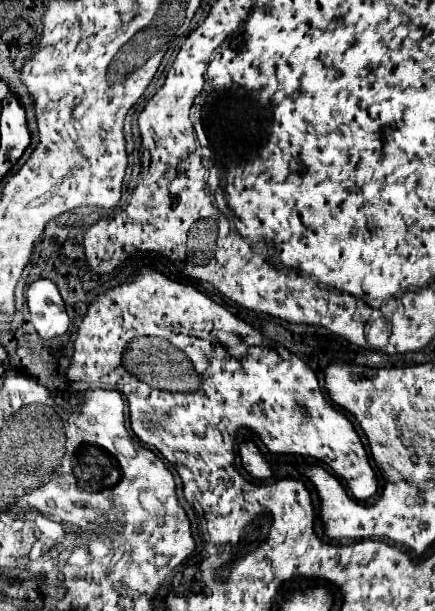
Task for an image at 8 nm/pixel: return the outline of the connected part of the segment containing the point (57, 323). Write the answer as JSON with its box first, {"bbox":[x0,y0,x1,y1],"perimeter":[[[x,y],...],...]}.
{"bbox":[26,280,70,338],"perimeter":[[[36,280],[34,284],[30,284],[26,292],[26,302],[32,324],[40,338],[56,338],[66,334],[70,318],[66,314],[62,296],[52,280]]]}

